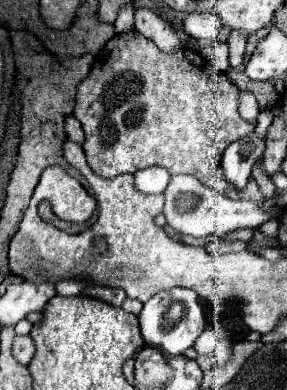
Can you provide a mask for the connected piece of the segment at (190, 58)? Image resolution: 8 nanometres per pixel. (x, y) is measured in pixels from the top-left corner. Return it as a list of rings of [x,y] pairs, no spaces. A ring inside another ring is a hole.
[[[136,31],[120,33],[104,45],[94,59],[88,77],[76,87],[74,117],[84,129],[86,139],[82,149],[86,153],[86,161],[102,179],[114,179],[122,173],[136,173],[140,169],[160,165],[166,167],[170,175],[188,173],[212,187],[216,193],[226,195],[228,191],[236,191],[224,177],[222,155],[234,139],[246,137],[256,127],[256,123],[240,117],[238,95],[238,87],[230,83],[228,75],[218,71],[202,53],[194,49],[166,53],[146,37],[140,37]]]

